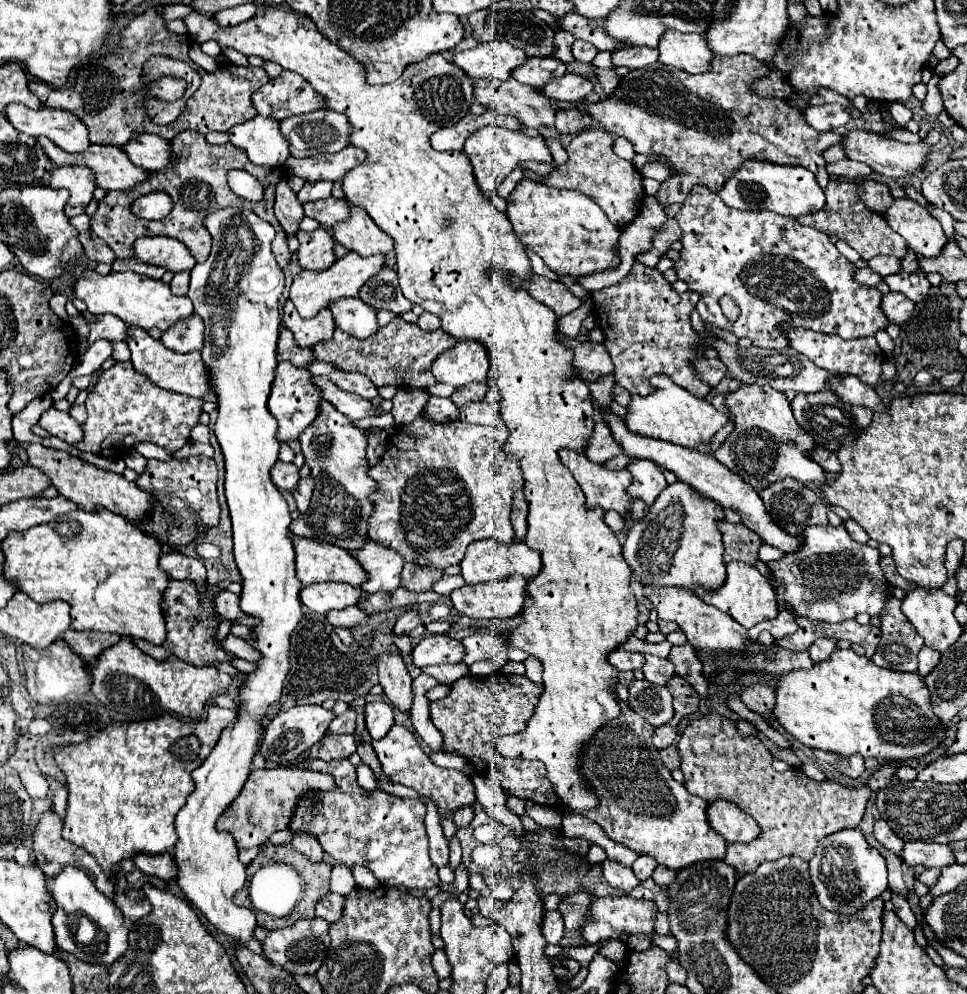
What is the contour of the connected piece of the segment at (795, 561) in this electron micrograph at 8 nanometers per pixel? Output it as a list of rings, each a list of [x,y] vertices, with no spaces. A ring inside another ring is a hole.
[[[812,526],[802,534],[802,546],[796,552],[784,554],[776,562],[768,562],[772,576],[780,582],[776,594],[780,614],[776,620],[762,622],[750,630],[752,638],[758,638],[762,630],[768,630],[774,640],[790,636],[798,630],[796,618],[808,618],[812,622],[844,622],[866,612],[880,616],[886,602],[892,598],[892,586],[880,568],[880,552],[868,544],[854,542],[844,526]]]

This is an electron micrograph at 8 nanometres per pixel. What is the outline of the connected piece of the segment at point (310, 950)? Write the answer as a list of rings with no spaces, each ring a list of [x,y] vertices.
[[[304,918],[292,926],[272,930],[262,944],[264,956],[292,974],[314,974],[314,972],[318,972],[318,968],[324,964],[324,960],[328,956],[328,948],[330,948],[328,928],[330,928],[330,922],[326,922],[322,918],[312,918],[312,920]]]

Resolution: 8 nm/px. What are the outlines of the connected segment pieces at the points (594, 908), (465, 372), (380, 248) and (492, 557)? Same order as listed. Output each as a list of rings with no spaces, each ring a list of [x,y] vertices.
[[[628,894],[624,896],[606,896],[606,898],[594,898],[590,908],[588,908],[588,918],[584,928],[580,930],[580,940],[582,944],[596,944],[602,938],[616,938],[622,934],[654,934],[654,922],[658,916],[658,908],[654,900],[636,900]]]
[[[460,340],[456,348],[444,352],[444,356],[438,356],[438,360],[432,364],[432,374],[436,382],[452,384],[454,388],[464,388],[474,382],[490,384],[488,372],[490,364],[484,346],[464,340]]]
[[[356,206],[350,208],[352,208],[350,220],[334,224],[332,228],[336,240],[344,248],[358,252],[360,256],[374,256],[374,254],[388,256],[394,250],[394,240],[380,228],[376,228],[374,220],[362,208]]]
[[[478,540],[476,544],[468,546],[460,568],[462,568],[462,576],[464,576],[466,584],[484,584],[490,580],[506,580],[514,574],[520,574],[526,580],[530,580],[540,574],[542,560],[540,560],[540,552],[528,548],[524,542],[516,542],[516,544],[508,546],[508,544],[496,544],[496,540],[482,540],[482,542]]]

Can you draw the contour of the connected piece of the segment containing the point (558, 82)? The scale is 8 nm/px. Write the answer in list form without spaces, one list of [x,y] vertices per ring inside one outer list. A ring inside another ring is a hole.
[[[564,74],[542,88],[544,94],[548,94],[550,98],[560,100],[560,102],[584,100],[592,90],[594,90],[594,82],[580,74]]]

